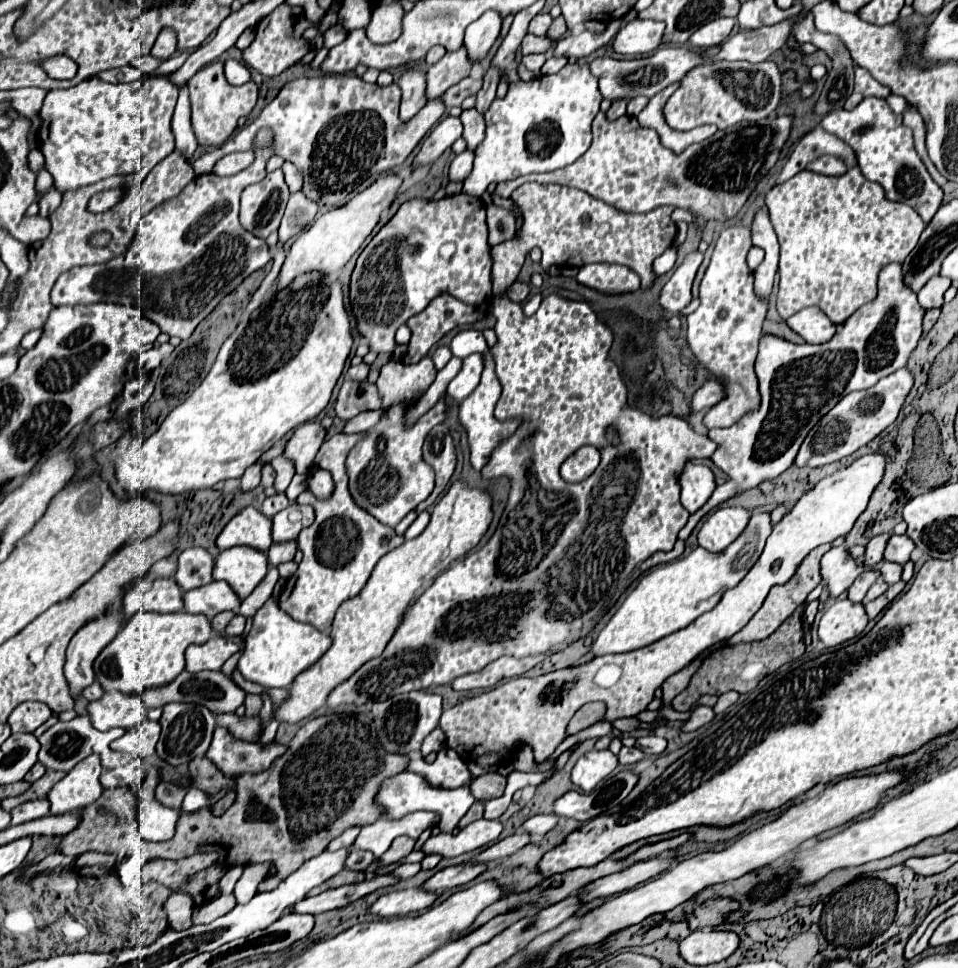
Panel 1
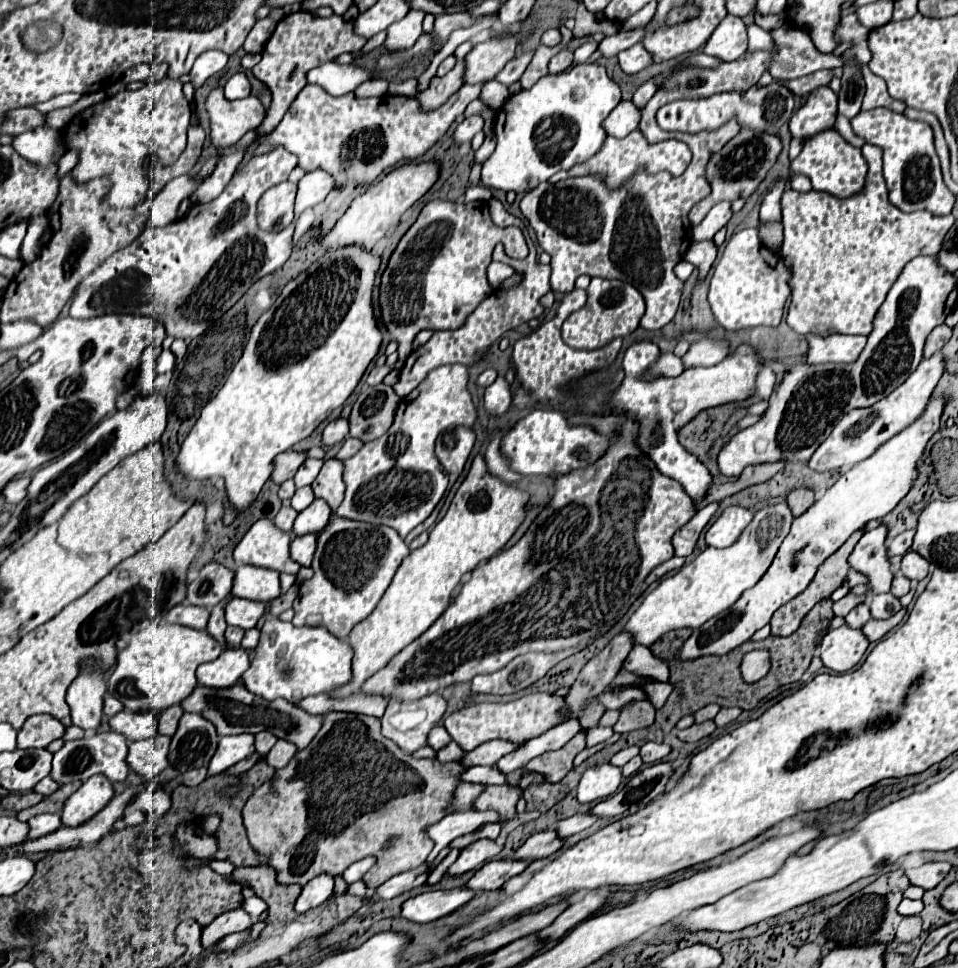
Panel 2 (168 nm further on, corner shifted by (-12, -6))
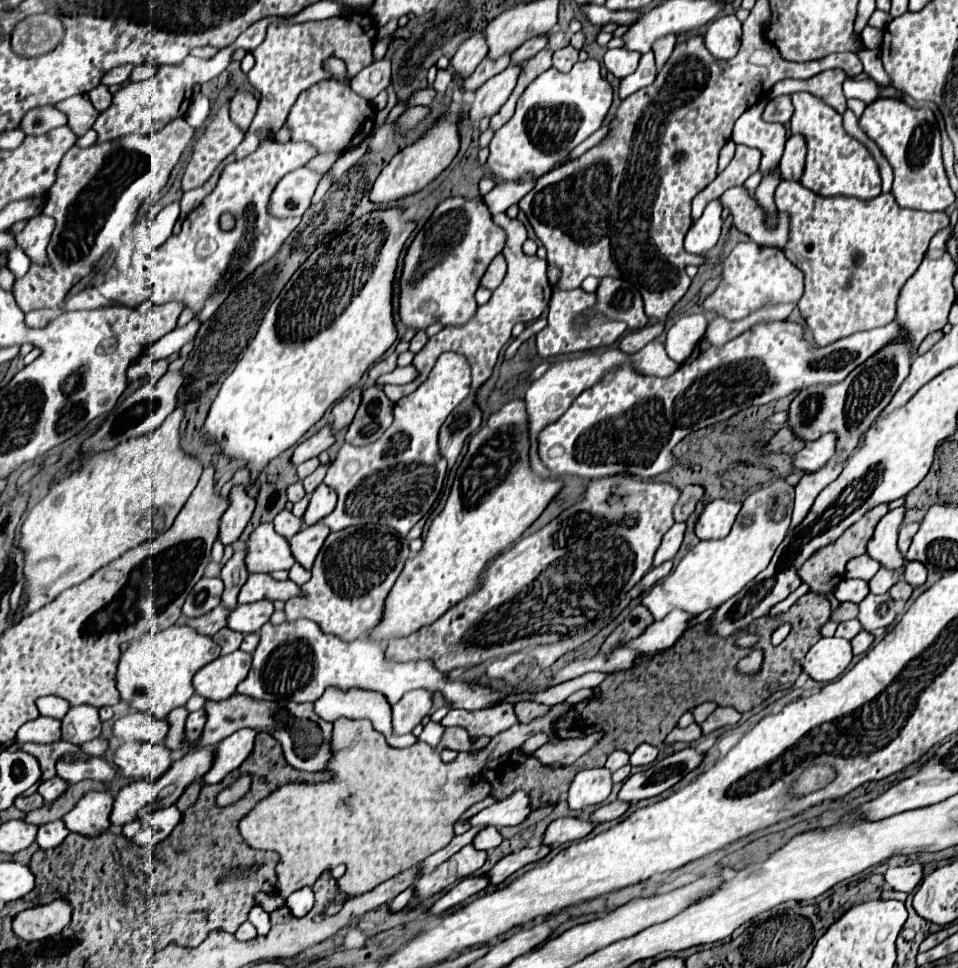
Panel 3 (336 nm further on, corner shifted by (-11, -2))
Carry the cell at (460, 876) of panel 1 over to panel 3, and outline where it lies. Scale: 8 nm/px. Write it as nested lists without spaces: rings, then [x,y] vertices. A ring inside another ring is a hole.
[[[539,845],[539,847],[533,847],[533,849],[521,849],[521,851],[517,851],[517,853],[505,855],[505,857],[499,859],[499,861],[493,865],[493,869],[487,873],[489,883],[491,883],[491,885],[503,883],[509,875],[513,875],[515,871],[523,869],[523,867],[529,865],[529,863],[535,863],[535,861],[543,859],[549,851],[551,851],[551,847]]]

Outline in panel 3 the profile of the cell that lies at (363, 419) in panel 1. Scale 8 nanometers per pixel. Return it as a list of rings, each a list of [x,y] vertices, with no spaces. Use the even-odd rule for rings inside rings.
[[[331,461],[325,465],[320,464],[319,467],[308,477],[303,480],[303,487],[307,494],[311,494],[322,482],[331,465]]]

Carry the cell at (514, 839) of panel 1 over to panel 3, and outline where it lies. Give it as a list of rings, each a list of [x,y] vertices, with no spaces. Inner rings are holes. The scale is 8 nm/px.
[[[567,817],[567,819],[555,819],[551,821],[551,825],[547,827],[543,841],[549,847],[557,847],[557,845],[565,845],[577,839],[583,839],[585,835],[589,835],[593,831],[593,823],[589,821],[581,821],[575,817]]]

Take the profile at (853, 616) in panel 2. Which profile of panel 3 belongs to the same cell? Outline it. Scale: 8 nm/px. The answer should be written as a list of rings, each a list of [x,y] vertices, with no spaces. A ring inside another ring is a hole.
[[[851,619],[851,621],[839,623],[835,635],[837,635],[837,637],[845,637],[845,639],[853,639],[859,631],[861,631],[861,623],[859,623],[857,619]]]

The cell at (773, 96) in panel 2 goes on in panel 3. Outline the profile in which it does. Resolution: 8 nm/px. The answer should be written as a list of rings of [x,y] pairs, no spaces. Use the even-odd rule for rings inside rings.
[[[779,95],[771,99],[763,111],[763,119],[773,123],[789,123],[791,115],[793,115],[793,105],[789,95]]]

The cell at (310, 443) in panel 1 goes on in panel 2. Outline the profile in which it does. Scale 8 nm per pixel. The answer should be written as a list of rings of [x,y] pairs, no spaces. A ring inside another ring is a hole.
[[[338,417],[334,421],[330,421],[324,429],[324,435],[322,435],[322,443],[324,445],[336,445],[336,443],[342,443],[344,437],[348,433],[348,419],[346,417]]]

